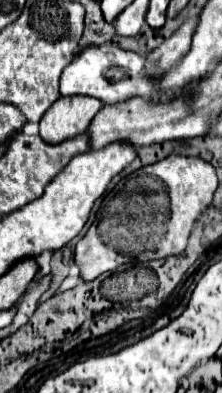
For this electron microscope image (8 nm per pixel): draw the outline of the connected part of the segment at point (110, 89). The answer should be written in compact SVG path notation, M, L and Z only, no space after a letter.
M100 44L100 46L86 46L78 50L74 60L62 70L60 76L60 94L72 96L72 94L88 94L98 98L102 104L116 104L126 102L134 96L150 98L154 96L154 84L158 80L146 80L144 76L144 56L136 52L122 50L114 44Z

